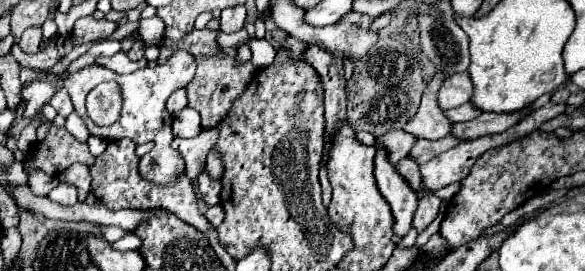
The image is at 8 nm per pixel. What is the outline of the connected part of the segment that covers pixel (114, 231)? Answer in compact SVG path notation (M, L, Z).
M96 225L100 231L100 234L110 243L113 243L117 241L118 239L124 237L125 235L129 233L129 231L124 231L123 229L120 229L120 227L116 226L103 226L103 225Z

